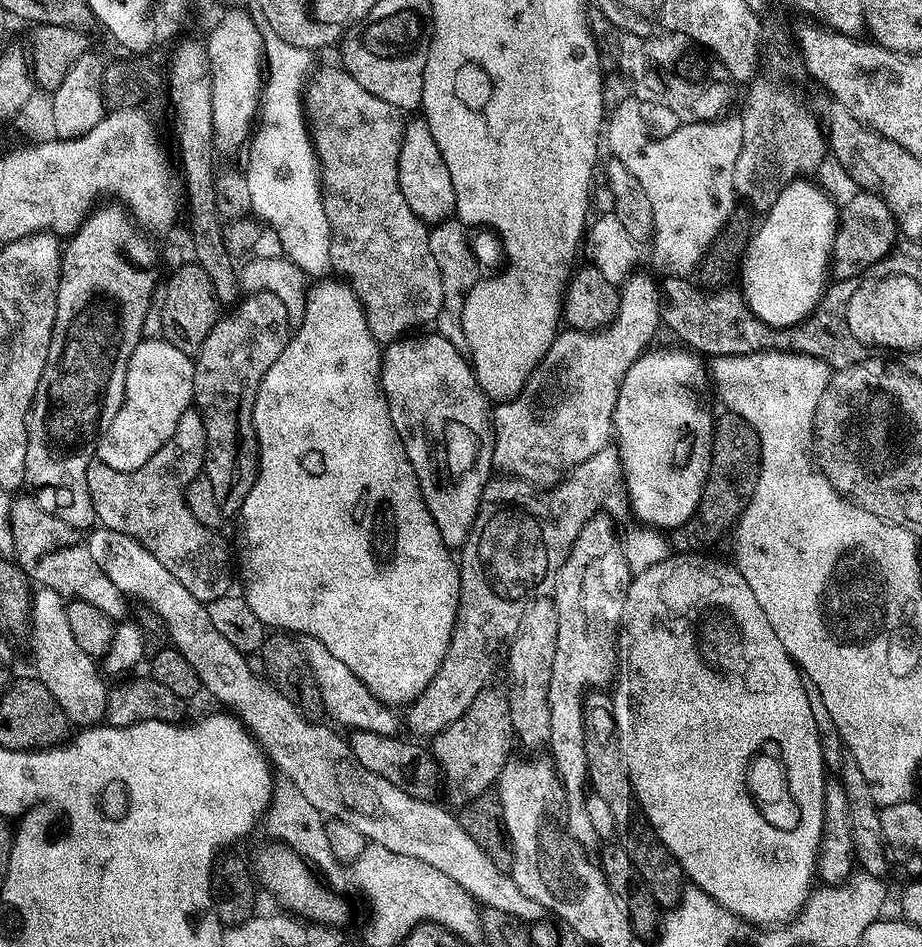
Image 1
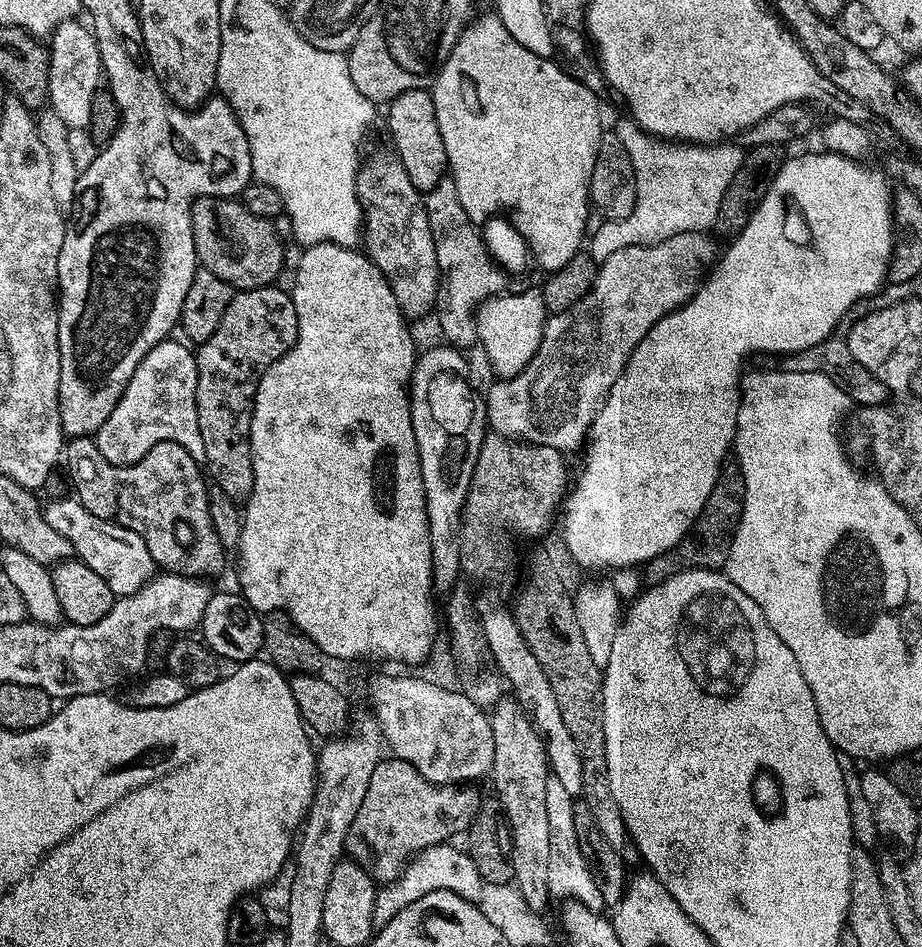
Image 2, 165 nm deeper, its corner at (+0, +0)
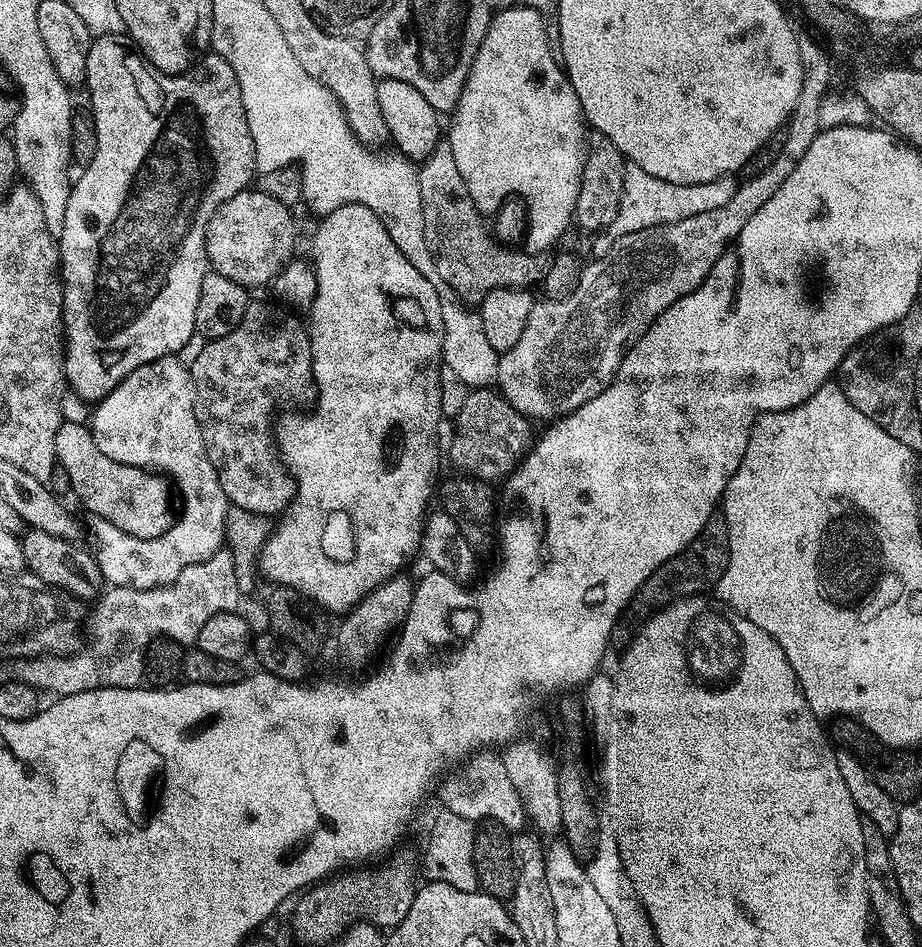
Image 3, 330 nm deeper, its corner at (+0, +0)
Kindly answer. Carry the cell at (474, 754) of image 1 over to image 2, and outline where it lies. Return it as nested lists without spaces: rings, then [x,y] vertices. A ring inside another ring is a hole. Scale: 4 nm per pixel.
[[[382,758],[370,774],[370,786],[358,814],[344,839],[349,857],[370,869],[377,882],[395,880],[398,869],[419,852],[430,846],[445,843],[440,833],[443,824],[456,824],[460,834],[467,833],[474,804],[460,797],[461,789],[451,784],[435,784],[424,777],[409,760]]]

